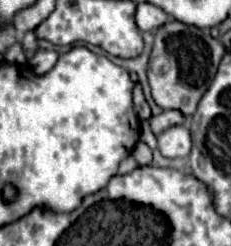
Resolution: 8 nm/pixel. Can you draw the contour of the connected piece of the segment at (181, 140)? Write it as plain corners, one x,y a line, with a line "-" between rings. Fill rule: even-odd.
171,126
157,136
159,150
167,158
185,158
191,150
191,134
185,126

